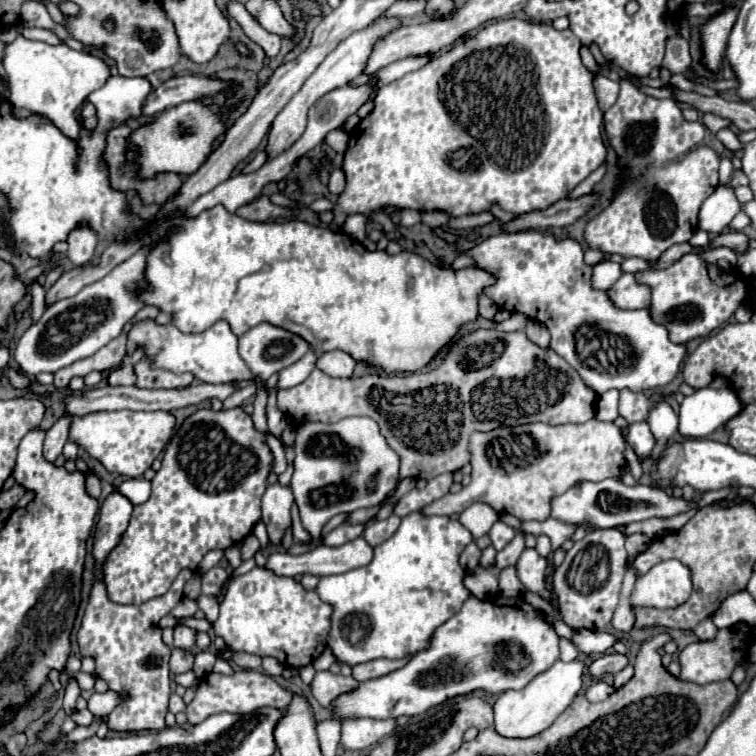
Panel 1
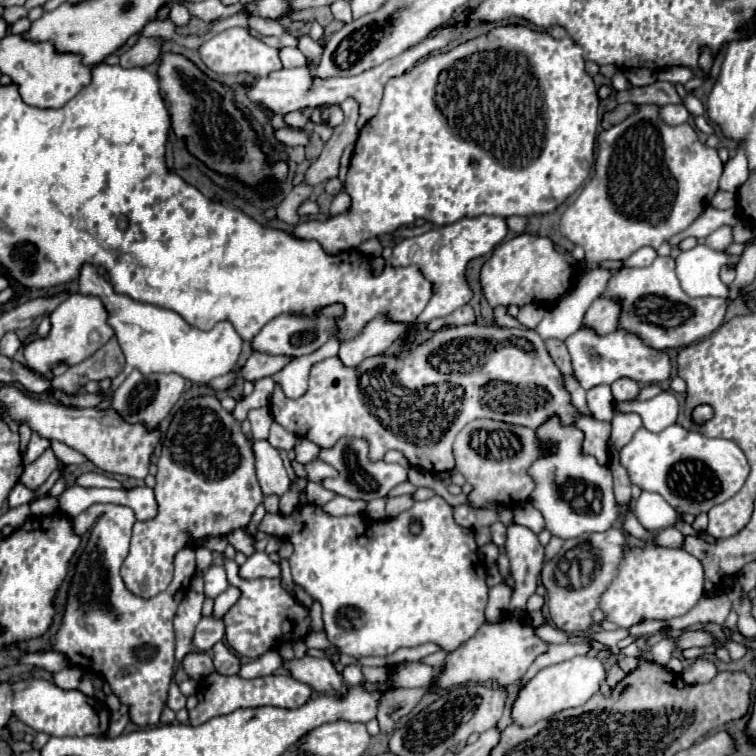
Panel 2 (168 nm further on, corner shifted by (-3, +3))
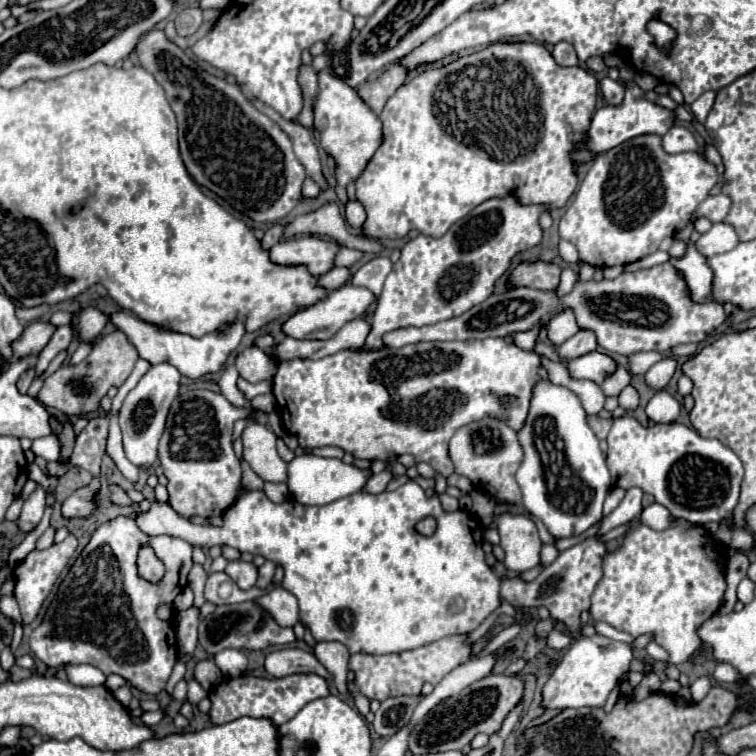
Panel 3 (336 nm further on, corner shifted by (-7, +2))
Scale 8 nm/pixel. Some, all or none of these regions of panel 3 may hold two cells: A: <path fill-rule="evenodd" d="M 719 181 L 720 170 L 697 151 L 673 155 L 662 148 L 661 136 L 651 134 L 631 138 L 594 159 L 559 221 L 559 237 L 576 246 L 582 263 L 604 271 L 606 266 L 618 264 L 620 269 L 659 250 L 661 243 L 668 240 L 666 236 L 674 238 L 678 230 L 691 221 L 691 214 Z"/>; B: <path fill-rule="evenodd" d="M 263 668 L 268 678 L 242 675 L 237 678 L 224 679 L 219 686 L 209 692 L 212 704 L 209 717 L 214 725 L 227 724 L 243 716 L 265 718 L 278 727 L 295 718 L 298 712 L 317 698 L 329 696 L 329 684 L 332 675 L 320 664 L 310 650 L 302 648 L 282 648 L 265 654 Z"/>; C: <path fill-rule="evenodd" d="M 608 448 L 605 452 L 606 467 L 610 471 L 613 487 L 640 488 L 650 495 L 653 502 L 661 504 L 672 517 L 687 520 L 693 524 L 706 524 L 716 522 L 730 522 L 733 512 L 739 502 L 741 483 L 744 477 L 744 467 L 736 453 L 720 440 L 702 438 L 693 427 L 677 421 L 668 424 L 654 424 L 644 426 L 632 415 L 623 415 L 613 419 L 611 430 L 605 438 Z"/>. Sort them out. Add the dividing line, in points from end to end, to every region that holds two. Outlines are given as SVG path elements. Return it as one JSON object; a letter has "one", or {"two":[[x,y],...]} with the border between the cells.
{"A":"one","B":{"two":[[269,677],[284,677],[292,673],[311,672],[321,675],[330,682]]},"C":"one"}

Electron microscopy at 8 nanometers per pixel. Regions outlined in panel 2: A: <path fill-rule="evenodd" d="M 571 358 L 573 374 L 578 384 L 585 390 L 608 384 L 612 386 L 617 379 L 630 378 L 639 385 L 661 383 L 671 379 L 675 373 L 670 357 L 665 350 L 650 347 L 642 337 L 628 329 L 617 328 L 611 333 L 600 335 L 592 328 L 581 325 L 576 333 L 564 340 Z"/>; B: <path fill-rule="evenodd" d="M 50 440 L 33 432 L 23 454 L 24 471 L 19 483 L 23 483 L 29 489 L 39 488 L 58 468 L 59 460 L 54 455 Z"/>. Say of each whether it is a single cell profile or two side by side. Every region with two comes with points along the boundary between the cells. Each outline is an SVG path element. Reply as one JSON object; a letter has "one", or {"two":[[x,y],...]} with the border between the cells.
{"A":"one","B":{"two":[[50,447],[46,448],[32,462],[24,465]]}}

